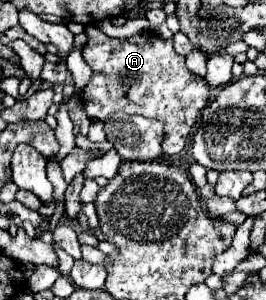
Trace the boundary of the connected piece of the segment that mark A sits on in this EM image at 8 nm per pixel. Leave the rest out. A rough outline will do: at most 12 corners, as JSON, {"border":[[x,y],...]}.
{"border":[[85,27],[88,118],[164,122],[178,154],[210,96],[172,40]]}

